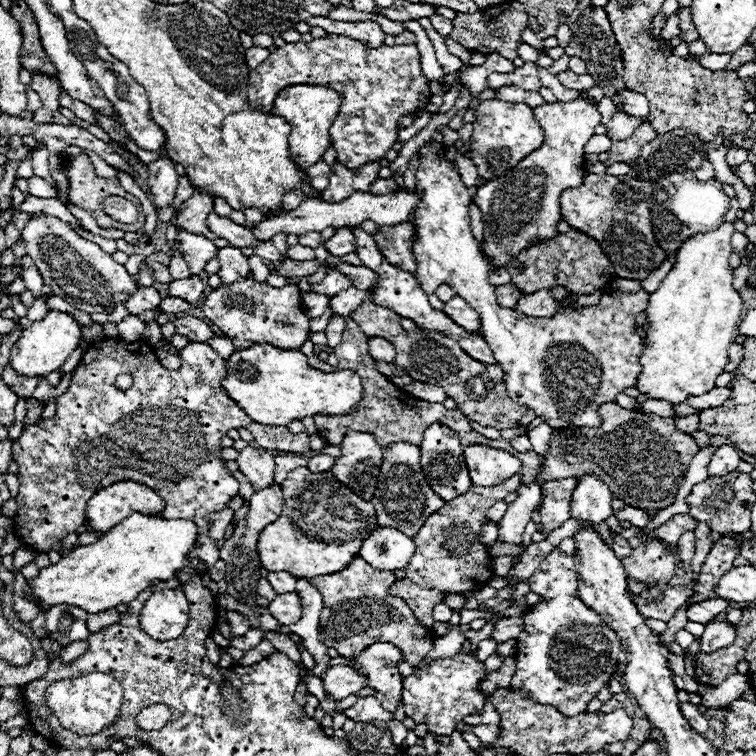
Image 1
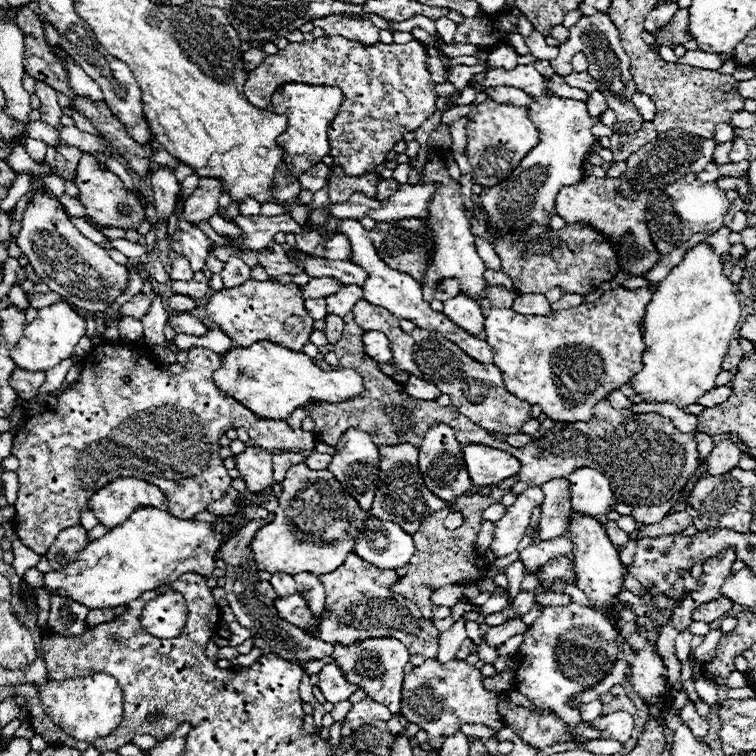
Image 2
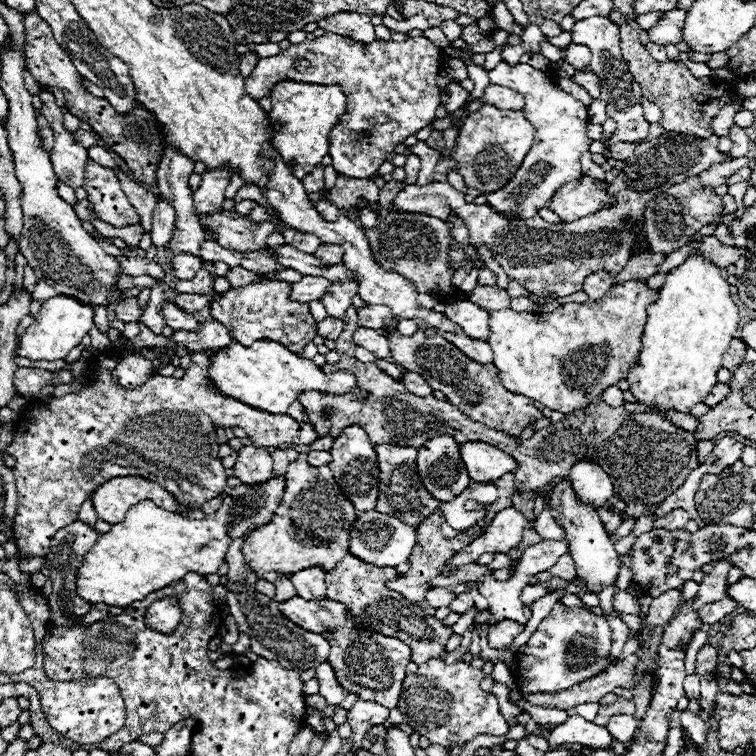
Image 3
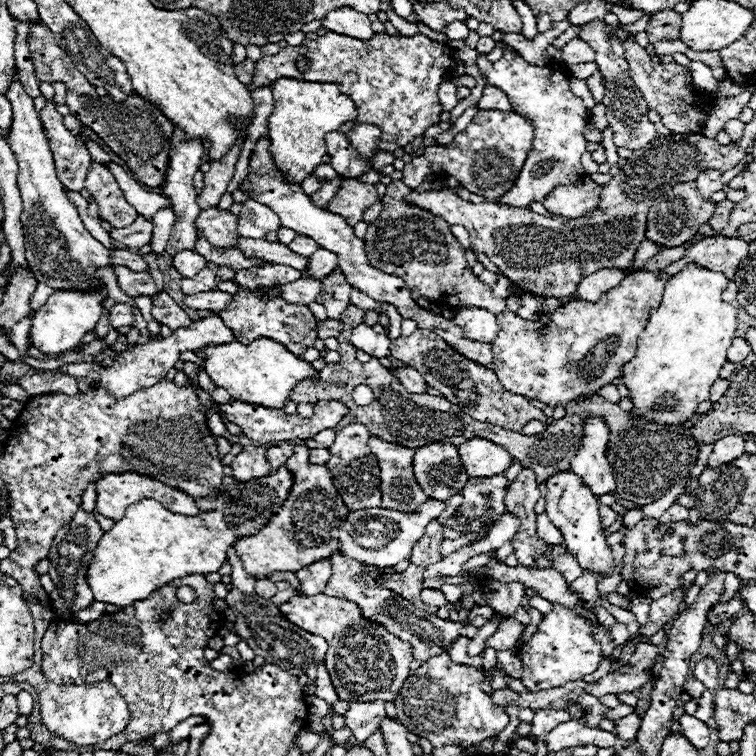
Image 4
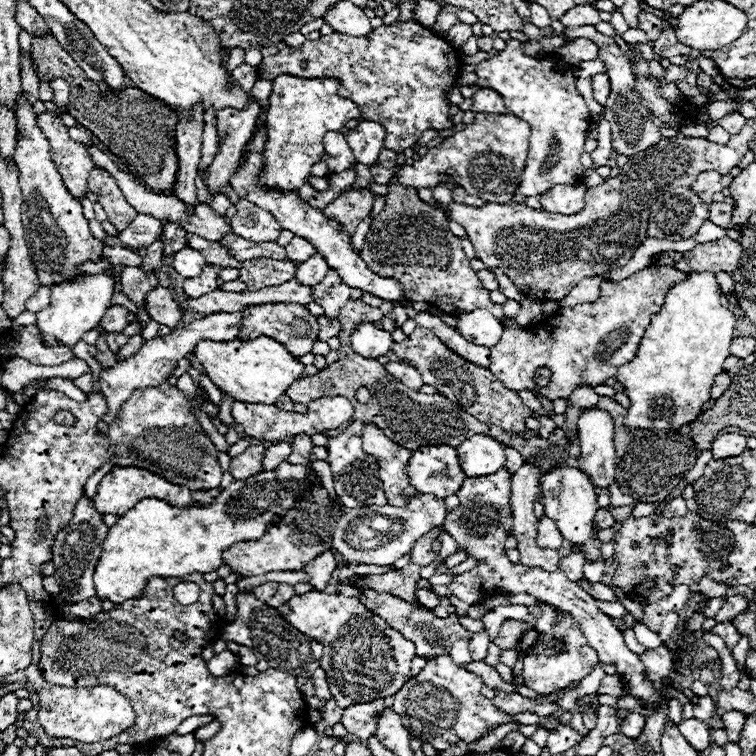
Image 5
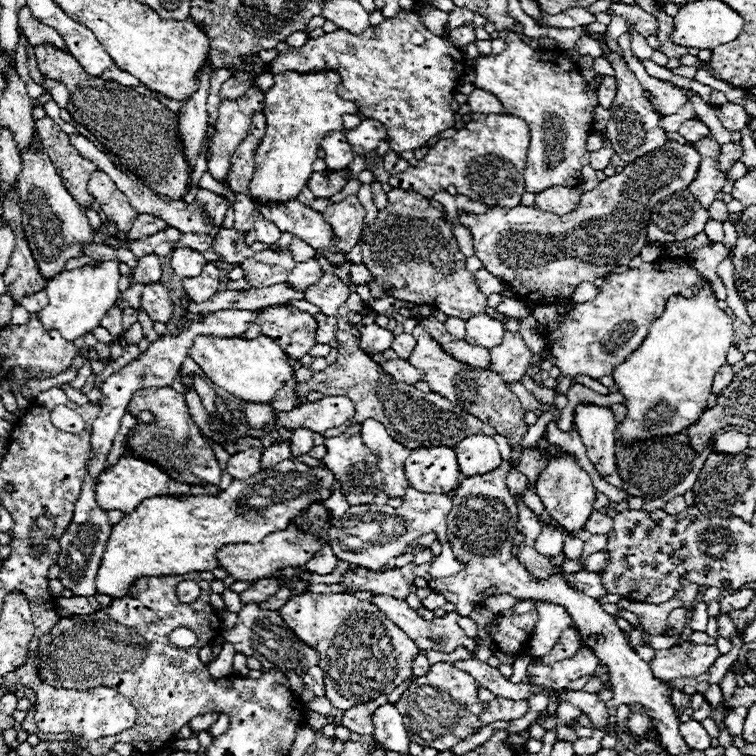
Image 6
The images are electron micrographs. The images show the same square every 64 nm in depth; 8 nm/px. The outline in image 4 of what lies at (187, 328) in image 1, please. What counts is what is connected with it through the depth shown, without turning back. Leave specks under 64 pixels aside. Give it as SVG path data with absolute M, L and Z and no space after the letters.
M162 290L162 292L158 292L158 294L152 296L152 316L160 324L164 324L164 326L168 326L172 330L192 324L192 320L188 318L188 314L168 296L166 290Z

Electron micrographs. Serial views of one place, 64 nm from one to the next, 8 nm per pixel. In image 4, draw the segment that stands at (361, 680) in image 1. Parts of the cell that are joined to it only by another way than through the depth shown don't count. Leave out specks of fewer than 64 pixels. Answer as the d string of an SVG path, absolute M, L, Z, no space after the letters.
M324 664L318 666L318 674L316 674L316 696L322 698L322 700L326 700L328 704L332 704L332 702L338 700L338 694L334 692L330 674L328 674L328 670L324 668Z

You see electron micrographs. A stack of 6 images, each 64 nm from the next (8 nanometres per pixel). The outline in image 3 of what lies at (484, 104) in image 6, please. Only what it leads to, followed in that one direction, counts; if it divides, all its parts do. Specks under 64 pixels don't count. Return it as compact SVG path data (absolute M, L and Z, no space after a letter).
M488 84L484 90L484 96L482 96L482 104L492 104L502 110L520 110L524 100L516 92L510 92L510 88Z

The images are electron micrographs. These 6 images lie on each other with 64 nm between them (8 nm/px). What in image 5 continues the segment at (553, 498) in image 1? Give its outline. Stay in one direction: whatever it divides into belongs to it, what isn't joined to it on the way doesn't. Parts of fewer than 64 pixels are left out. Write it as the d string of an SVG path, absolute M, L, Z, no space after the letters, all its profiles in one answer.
M542 516L540 518L540 524L538 524L538 538L536 538L538 548L558 550L562 546L562 542L564 542L564 538L562 538L560 530L556 528L556 524L550 518Z

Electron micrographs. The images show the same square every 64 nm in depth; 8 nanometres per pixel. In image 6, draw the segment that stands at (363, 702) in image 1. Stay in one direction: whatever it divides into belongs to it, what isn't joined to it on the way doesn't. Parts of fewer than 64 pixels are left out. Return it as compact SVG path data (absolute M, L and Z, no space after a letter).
M378 696L376 700L370 700L366 704L358 704L350 710L346 710L342 714L342 726L346 726L348 730L356 732L356 734L372 734L374 732L374 722L372 722L372 714L374 714L374 708L378 708L378 704L386 704L388 696Z

